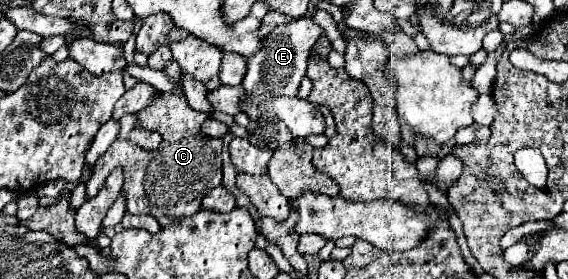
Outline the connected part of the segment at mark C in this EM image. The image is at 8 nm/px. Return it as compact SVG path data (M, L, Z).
M174 59L168 61L162 71L170 77L176 91L156 91L152 103L136 113L140 127L158 131L162 135L158 151L150 153L129 141L117 139L94 165L93 175L86 184L86 195L96 195L96 191L104 186L109 173L120 166L124 173L126 211L148 213L156 217L164 227L174 219L188 217L200 211L204 193L208 193L208 185L216 187L222 183L222 161L212 161L212 177L208 177L208 137L200 135L200 127L208 119L208 115L196 113L188 105L182 89L182 69Z

